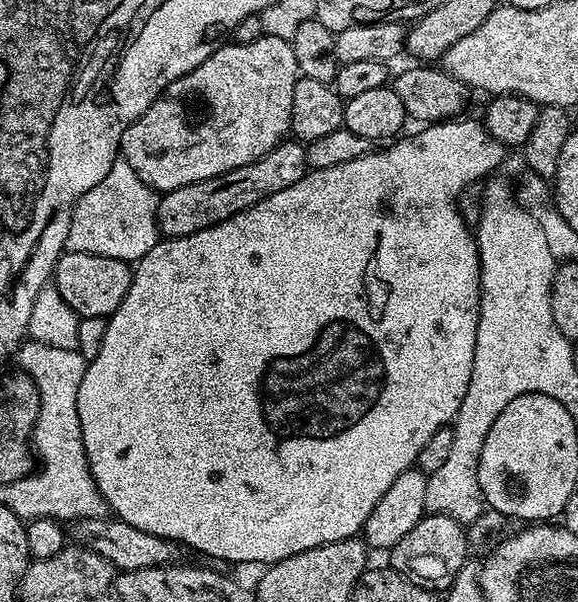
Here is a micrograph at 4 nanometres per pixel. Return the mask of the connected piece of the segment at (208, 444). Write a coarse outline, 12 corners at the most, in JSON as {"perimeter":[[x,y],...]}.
{"perimeter":[[427,124],[134,263],[114,517],[356,537],[469,392],[502,160]]}

